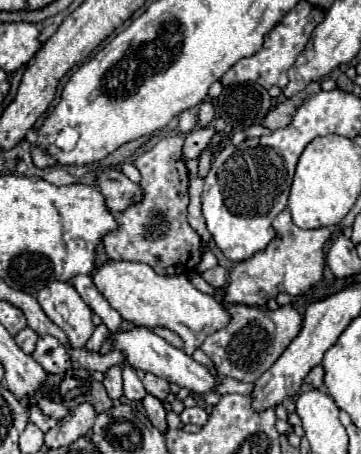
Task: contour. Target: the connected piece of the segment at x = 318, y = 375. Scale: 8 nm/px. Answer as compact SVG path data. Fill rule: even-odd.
M316 365L316 367L306 375L304 383L306 383L306 385L310 385L310 387L320 389L320 387L324 385L324 369L322 369L322 365Z

